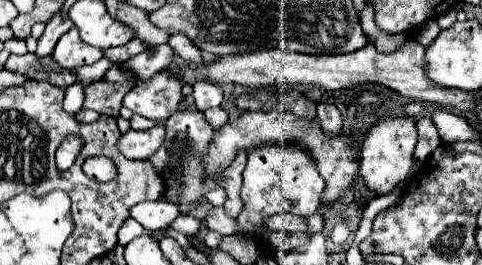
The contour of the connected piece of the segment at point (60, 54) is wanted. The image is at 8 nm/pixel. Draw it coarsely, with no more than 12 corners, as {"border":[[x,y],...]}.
{"border":[[76,26],[58,40],[52,56],[76,70],[98,62],[100,48],[88,46]]}

